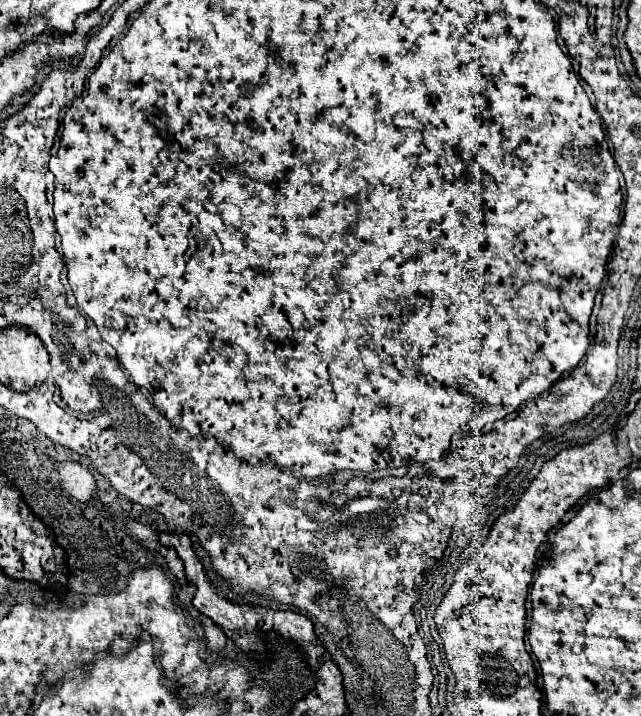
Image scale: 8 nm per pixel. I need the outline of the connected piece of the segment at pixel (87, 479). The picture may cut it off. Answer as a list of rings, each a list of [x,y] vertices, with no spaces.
[[[53,460],[53,464],[59,474],[61,488],[65,492],[69,492],[75,500],[79,500],[83,504],[97,500],[97,482],[85,464],[69,462],[69,460],[65,460],[65,462]]]

